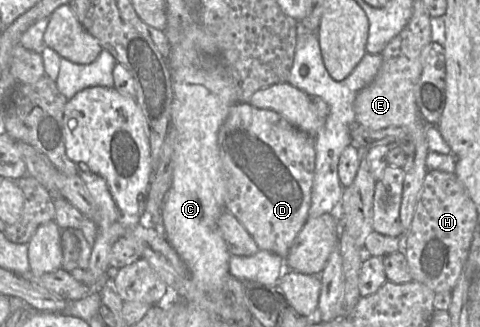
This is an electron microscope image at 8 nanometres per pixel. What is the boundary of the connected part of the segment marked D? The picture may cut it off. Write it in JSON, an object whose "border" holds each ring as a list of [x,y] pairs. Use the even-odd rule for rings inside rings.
{"border":[[[235,103],[219,129],[218,146],[226,184],[225,210],[231,212],[245,227],[259,250],[286,257],[308,219],[315,170],[313,136],[273,110],[256,108],[249,103]]]}

